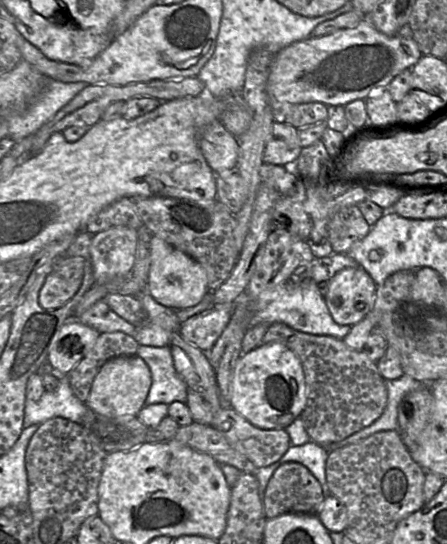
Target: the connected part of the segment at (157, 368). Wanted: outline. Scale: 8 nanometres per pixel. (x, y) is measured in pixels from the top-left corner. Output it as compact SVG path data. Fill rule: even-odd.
M139 345L136 355L145 361L151 372L151 387L145 405L186 403L188 387L175 370L169 346Z

